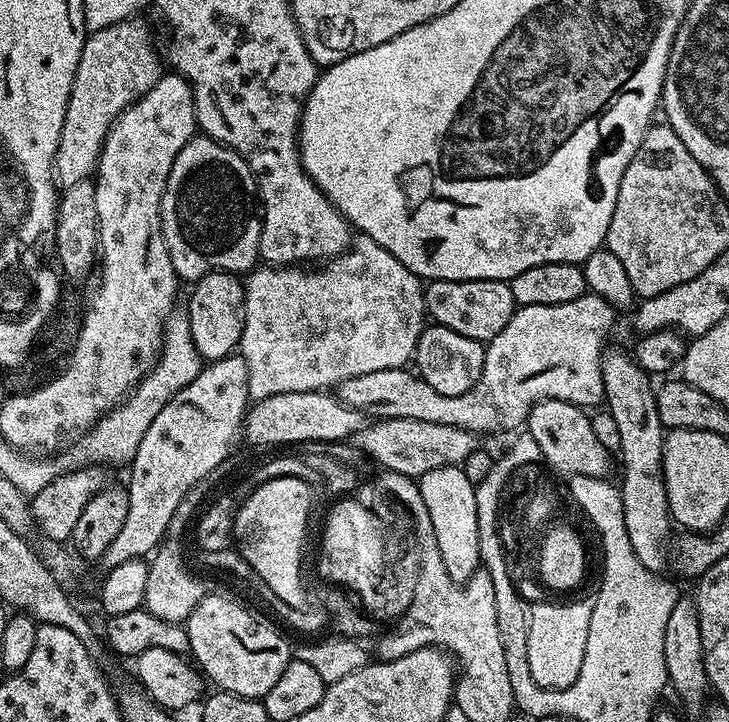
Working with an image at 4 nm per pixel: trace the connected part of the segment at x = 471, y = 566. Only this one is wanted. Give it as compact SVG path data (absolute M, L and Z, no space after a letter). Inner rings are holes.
M438 466L438 470L426 470L418 477L422 502L430 513L434 525L434 538L438 554L442 554L442 566L455 584L465 584L481 567L478 546L478 508L474 503L476 485L472 484L460 466Z

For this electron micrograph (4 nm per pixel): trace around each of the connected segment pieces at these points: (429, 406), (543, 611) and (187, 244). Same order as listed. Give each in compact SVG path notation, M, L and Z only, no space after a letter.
M591 294L554 306L520 306L500 333L487 341L482 374L466 394L438 394L419 374L402 367L344 380L338 386L338 396L368 418L438 422L477 434L521 427L532 407L543 400L561 400L592 410L604 404L600 361L606 351L604 339L616 316L617 309Z
M590 592L570 602L547 600L531 605L525 644L527 665L530 666L530 674L536 685L555 692L571 689L581 673L590 617L595 605L595 595Z
M197 134L178 150L164 183L160 229L181 281L195 282L211 272L251 272L260 260L261 219L256 180L234 149Z

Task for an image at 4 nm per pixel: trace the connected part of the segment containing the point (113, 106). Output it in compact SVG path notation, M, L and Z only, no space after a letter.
M129 18L114 26L106 26L85 39L52 167L54 179L61 189L89 179L95 173L112 123L160 81L160 60L162 64L161 53L159 56L152 49L152 32L140 18Z

